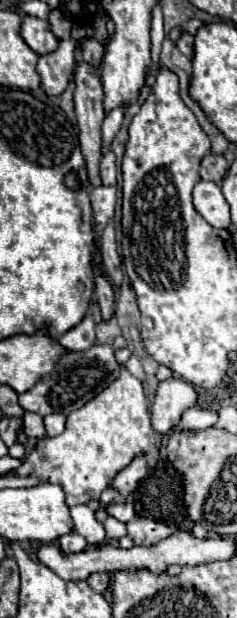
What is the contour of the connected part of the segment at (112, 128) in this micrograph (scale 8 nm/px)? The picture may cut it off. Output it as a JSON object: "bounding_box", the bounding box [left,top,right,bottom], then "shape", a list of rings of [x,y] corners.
{"bounding_box":[102,108,124,154],"shape":[[[116,108],[114,112],[108,112],[104,122],[102,122],[102,152],[108,154],[110,152],[110,144],[114,140],[114,136],[118,134],[120,130],[120,124],[122,124],[122,118],[124,118],[124,108]]]}

